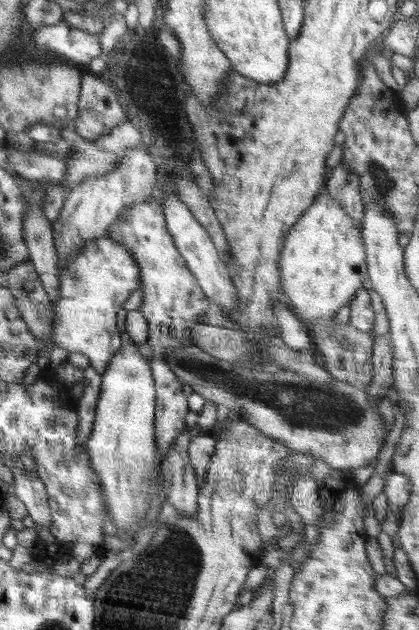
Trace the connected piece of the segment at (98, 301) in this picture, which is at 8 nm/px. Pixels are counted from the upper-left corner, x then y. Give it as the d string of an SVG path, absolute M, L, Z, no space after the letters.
M99 237L85 242L81 252L61 270L59 278L61 285L61 296L51 302L53 311L53 334L49 343L55 347L64 348L69 353L81 353L89 357L91 367L100 375L105 372L111 357L121 346L121 332L117 328L117 312L121 310L127 298L132 292L140 288L141 280L139 277L139 267L137 261L131 257L125 245L111 237Z

